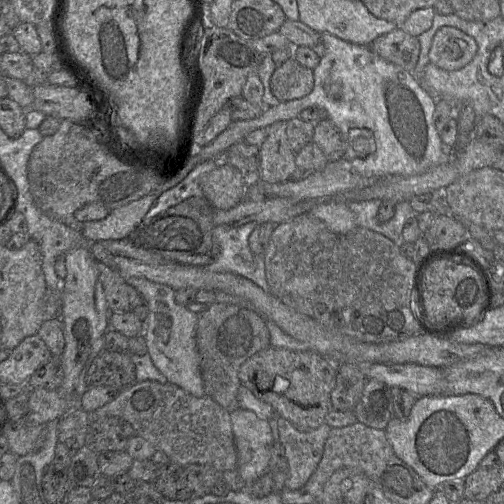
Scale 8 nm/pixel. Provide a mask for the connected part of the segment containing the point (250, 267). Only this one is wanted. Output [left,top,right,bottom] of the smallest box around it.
[205,222,270,293]

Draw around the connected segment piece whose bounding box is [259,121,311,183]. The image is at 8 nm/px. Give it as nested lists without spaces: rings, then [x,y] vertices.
[[[278,121],[267,128],[267,137],[260,146],[259,177],[262,181],[278,183],[301,179],[311,172],[299,172],[295,156],[286,135],[287,121]]]

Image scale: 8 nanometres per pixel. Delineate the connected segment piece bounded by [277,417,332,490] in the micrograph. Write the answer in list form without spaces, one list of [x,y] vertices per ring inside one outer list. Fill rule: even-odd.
[[[278,417],[277,426],[289,465],[283,490],[298,490],[307,483],[317,468],[332,428],[324,422],[312,431],[302,432],[282,417]]]

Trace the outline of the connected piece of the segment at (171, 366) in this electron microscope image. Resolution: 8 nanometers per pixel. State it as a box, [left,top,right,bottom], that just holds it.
[125,277,205,397]

